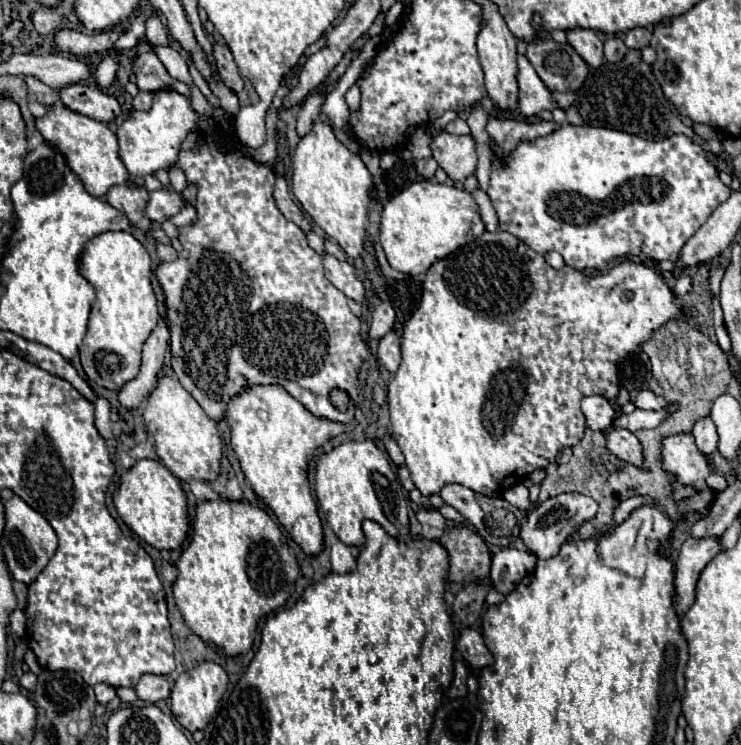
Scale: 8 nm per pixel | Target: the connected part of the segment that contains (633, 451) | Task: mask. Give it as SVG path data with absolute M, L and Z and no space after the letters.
M615 428L609 430L607 434L607 448L621 460L631 462L633 466L645 466L645 458L643 458L643 446L639 442L639 438L623 428Z

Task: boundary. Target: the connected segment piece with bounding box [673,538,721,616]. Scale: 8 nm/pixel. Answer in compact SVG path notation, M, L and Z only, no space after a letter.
M687 538L675 556L675 596L673 596L673 608L677 616L683 616L691 602L695 602L695 586L699 580L699 574L711 562L715 554L721 552L719 540L713 538Z

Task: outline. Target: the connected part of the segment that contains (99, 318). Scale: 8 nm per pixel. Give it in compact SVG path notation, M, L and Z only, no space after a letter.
M103 232L87 242L83 258L81 258L81 274L95 286L95 292L97 292L97 298L91 304L87 332L79 346L81 366L87 374L87 378L93 380L95 384L109 388L109 390L119 390L123 384L127 384L131 378L135 378L139 374L141 348L159 320L157 298L155 298L153 286L151 286L151 258L149 258L147 250L143 248L143 244L133 234Z

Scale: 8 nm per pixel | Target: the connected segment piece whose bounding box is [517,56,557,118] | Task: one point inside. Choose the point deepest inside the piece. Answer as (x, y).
(533, 95)

